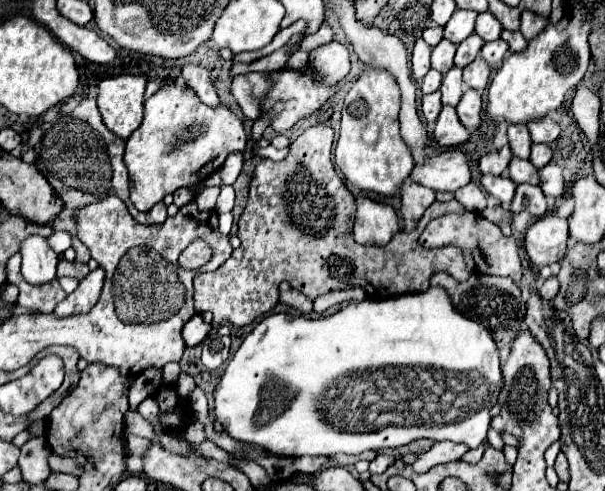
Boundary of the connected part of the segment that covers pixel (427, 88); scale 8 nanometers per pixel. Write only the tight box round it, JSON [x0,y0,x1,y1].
[421,69,443,93]

